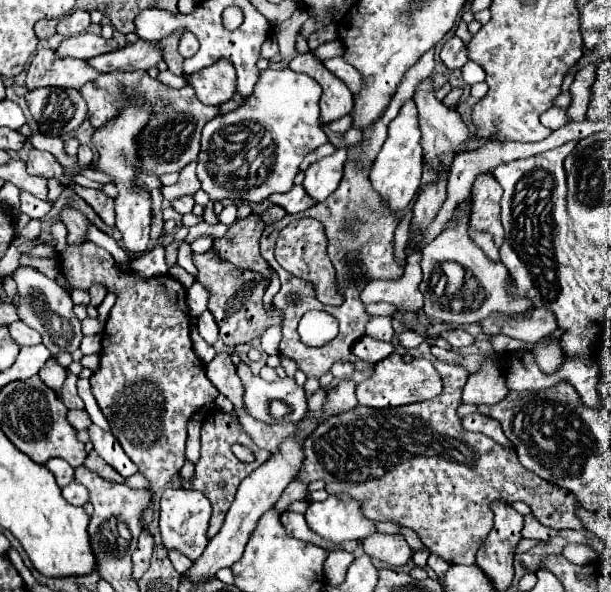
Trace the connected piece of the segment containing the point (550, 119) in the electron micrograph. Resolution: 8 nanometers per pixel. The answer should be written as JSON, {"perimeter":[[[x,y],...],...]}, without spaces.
{"perimeter":[[[551,107],[547,109],[543,115],[541,115],[541,123],[549,129],[559,129],[563,127],[565,123],[569,123],[567,119],[567,109],[561,109],[561,107]]]}

